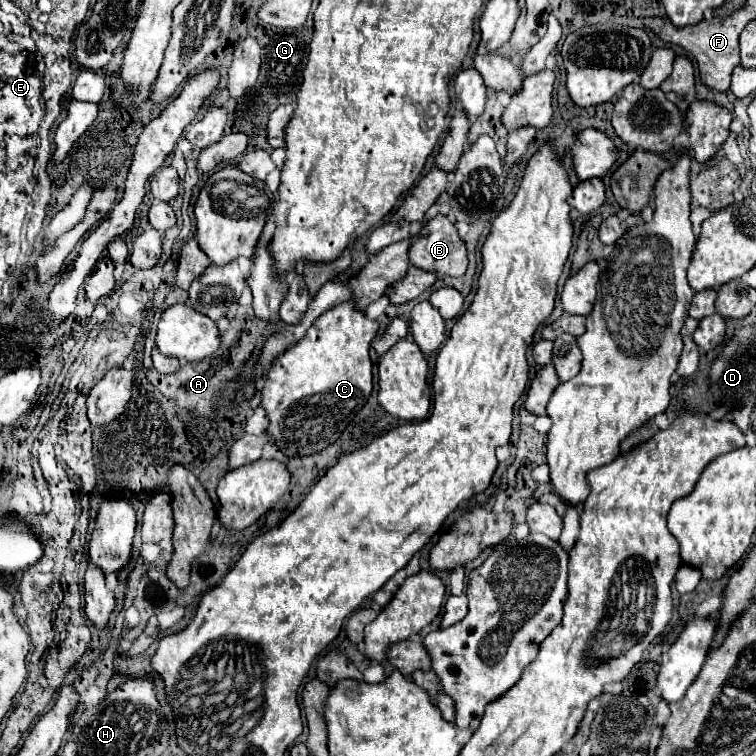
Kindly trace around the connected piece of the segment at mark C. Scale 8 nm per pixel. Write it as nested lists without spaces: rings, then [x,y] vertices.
[[[351,299],[325,311],[325,315],[321,315],[317,323],[313,323],[313,327],[295,347],[289,347],[275,359],[273,369],[269,371],[261,389],[261,407],[265,407],[271,423],[267,433],[273,435],[273,441],[285,455],[311,455],[325,449],[327,445],[337,441],[347,423],[367,403],[373,379],[369,345],[377,335],[377,329],[379,323],[375,319],[369,319],[365,311],[357,309],[357,303]]]

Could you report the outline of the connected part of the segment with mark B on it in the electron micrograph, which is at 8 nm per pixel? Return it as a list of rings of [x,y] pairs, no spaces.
[[[441,213],[425,221],[419,239],[409,249],[409,259],[415,267],[435,275],[463,277],[467,271],[465,243],[457,227]]]

